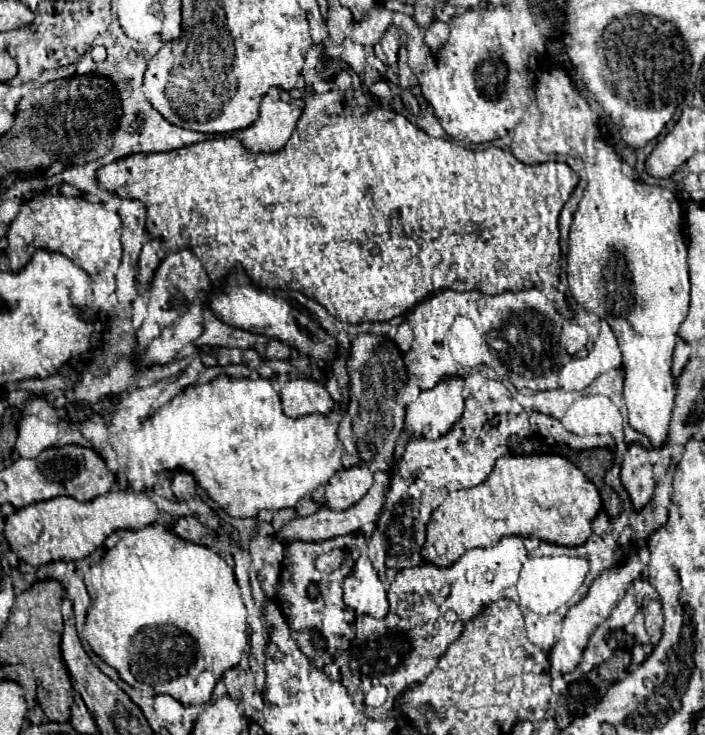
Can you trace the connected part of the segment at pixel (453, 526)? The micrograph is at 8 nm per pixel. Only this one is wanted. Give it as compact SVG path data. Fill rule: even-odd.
M509 453L496 459L484 483L448 493L428 521L422 557L442 569L450 567L462 553L474 547L492 547L506 536L522 537L530 552L542 542L576 547L592 535L590 521L600 507L598 489L568 459L560 455Z

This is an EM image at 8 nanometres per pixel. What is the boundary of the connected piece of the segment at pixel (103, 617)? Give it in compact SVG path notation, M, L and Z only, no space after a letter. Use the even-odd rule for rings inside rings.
M158 523L144 529L118 531L109 538L116 541L115 545L88 573L94 599L84 621L84 639L128 685L138 689L150 687L154 693L172 695L184 705L208 703L216 681L224 671L240 663L250 641L246 633L246 605L234 571L214 547L180 539L172 529Z

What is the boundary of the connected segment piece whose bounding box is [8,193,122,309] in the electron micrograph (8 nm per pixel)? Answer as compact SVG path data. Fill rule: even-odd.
M36 193L32 199L20 205L16 217L8 225L8 257L10 267L20 271L30 257L40 251L58 251L66 257L78 261L82 269L94 279L94 297L96 307L110 307L110 293L114 287L106 279L116 279L116 271L122 259L122 221L114 207L106 207L106 203L90 201L84 195L66 195L66 193Z

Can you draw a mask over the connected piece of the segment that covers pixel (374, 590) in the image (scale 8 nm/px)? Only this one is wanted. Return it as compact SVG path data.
M364 549L360 557L354 561L352 571L344 577L342 589L344 589L344 603L354 613L372 615L376 619L388 613L388 601L386 601L384 587L370 559L366 557Z

